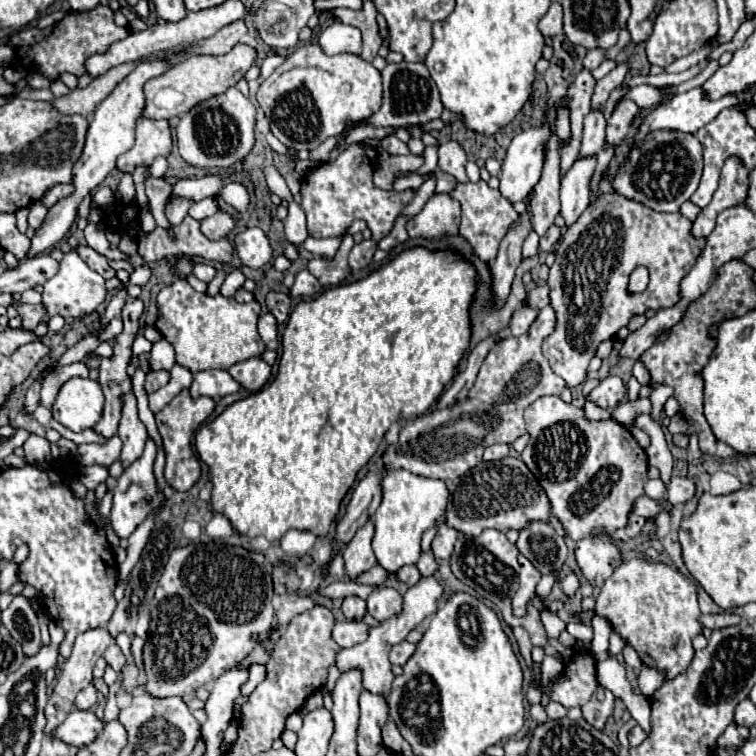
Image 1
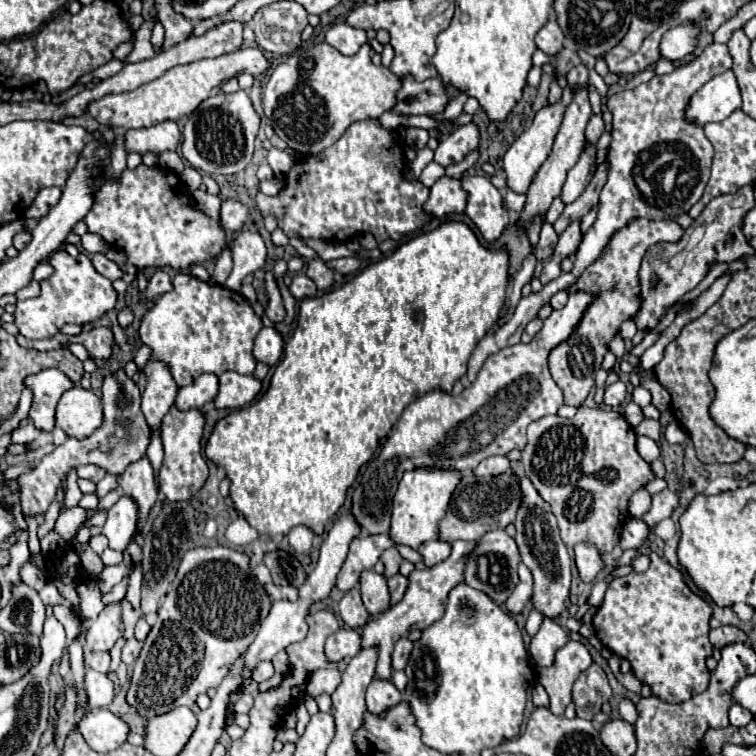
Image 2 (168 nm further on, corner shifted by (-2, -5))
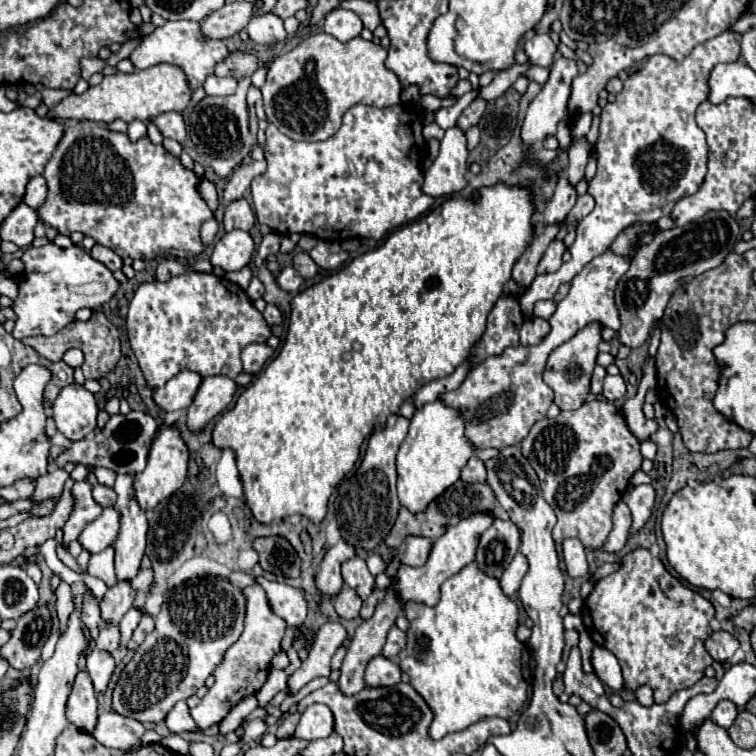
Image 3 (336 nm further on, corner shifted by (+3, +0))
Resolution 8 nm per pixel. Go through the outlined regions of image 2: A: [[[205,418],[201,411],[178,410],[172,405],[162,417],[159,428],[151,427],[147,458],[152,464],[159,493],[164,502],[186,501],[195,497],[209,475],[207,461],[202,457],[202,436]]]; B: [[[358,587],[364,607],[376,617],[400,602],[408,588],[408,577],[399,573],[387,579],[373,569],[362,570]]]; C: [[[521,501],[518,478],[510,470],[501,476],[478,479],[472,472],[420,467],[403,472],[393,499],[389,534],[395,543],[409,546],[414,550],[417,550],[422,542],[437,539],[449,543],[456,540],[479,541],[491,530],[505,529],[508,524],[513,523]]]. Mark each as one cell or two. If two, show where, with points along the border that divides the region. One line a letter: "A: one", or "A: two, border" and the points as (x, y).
A: two, border (159, 428), (163, 455), (162, 466), (158, 470), (156, 477)
B: two, border (387, 579), (386, 585), (390, 606)
C: two, border (463, 473), (457, 486), (451, 493), (444, 515), (437, 524), (439, 538)

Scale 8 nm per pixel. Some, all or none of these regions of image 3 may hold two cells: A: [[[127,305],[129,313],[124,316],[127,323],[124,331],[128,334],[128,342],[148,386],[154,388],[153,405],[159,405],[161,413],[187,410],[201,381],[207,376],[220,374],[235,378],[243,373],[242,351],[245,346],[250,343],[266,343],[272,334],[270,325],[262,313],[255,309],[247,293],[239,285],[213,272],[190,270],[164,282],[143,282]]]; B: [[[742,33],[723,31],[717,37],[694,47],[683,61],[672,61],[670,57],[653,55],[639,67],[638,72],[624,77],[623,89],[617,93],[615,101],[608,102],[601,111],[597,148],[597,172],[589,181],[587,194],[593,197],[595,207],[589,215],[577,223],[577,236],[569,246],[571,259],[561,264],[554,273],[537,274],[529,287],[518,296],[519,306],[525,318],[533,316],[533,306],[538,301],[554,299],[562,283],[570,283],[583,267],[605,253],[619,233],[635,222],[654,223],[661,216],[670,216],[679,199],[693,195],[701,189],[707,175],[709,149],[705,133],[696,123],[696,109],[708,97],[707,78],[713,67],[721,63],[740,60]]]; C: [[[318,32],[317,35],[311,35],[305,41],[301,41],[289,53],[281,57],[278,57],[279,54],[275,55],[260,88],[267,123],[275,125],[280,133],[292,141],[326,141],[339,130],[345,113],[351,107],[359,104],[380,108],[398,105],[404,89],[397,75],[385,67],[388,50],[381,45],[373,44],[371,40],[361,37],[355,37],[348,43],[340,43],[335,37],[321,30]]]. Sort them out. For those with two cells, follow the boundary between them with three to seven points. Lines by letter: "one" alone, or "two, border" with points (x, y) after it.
A: two, border (203, 377), (194, 370), (184, 369), (169, 378), (161, 386), (154, 388)
B: one
C: one

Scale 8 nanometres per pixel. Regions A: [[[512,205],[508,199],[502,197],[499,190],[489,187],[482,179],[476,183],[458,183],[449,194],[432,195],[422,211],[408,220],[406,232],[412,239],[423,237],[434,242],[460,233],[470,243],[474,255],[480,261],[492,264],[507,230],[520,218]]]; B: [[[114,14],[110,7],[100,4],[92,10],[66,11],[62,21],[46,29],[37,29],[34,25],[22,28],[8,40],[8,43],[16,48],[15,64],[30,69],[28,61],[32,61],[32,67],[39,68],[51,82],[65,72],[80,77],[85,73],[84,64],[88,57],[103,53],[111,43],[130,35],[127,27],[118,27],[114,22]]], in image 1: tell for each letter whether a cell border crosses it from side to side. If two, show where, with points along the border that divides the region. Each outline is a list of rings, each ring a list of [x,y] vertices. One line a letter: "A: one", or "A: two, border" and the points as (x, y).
A: two, border (448, 195), (460, 206), (459, 232)
B: one

